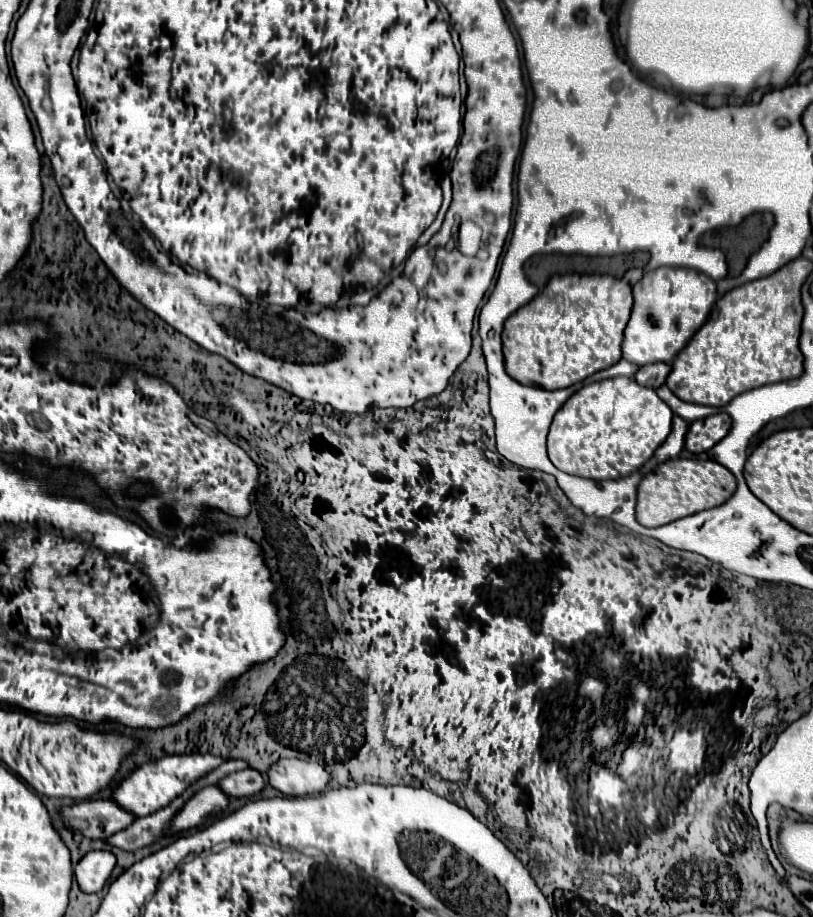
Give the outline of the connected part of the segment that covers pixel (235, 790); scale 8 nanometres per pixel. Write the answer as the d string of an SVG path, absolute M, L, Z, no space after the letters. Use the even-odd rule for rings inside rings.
M244 769L244 771L236 771L220 779L218 787L228 797L248 797L248 795L258 793L264 787L264 783L266 783L264 775L260 775L254 769Z

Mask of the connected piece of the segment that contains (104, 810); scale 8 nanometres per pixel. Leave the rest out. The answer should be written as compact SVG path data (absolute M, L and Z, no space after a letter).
M110 799L80 801L72 807L62 807L60 819L64 827L88 839L108 839L134 821L132 815L126 815L126 811L116 807Z

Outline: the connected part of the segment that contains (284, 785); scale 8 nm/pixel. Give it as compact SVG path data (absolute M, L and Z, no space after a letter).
M280 759L268 773L268 783L284 795L312 795L324 791L330 775L324 765L302 759Z

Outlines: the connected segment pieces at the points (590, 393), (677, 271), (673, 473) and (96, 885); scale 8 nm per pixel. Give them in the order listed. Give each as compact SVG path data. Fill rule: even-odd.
M612 377L576 391L554 415L548 433L548 457L564 473L578 477L602 481L602 479L620 479L638 471L660 447L660 443L670 433L672 409L656 395L650 387L640 387L634 379Z
M658 267L654 271L646 271L644 277L634 285L634 307L624 329L622 357L638 367L656 361L670 363L688 343L690 335L704 325L716 299L716 283L708 279L708 275L694 269Z
M670 459L660 463L638 485L636 519L644 527L660 527L704 509L722 505L736 491L736 477L716 461Z
M94 851L80 859L80 863L74 867L74 877L78 881L80 891L84 893L98 893L102 891L104 883L108 881L112 869L114 869L116 857L108 851Z

